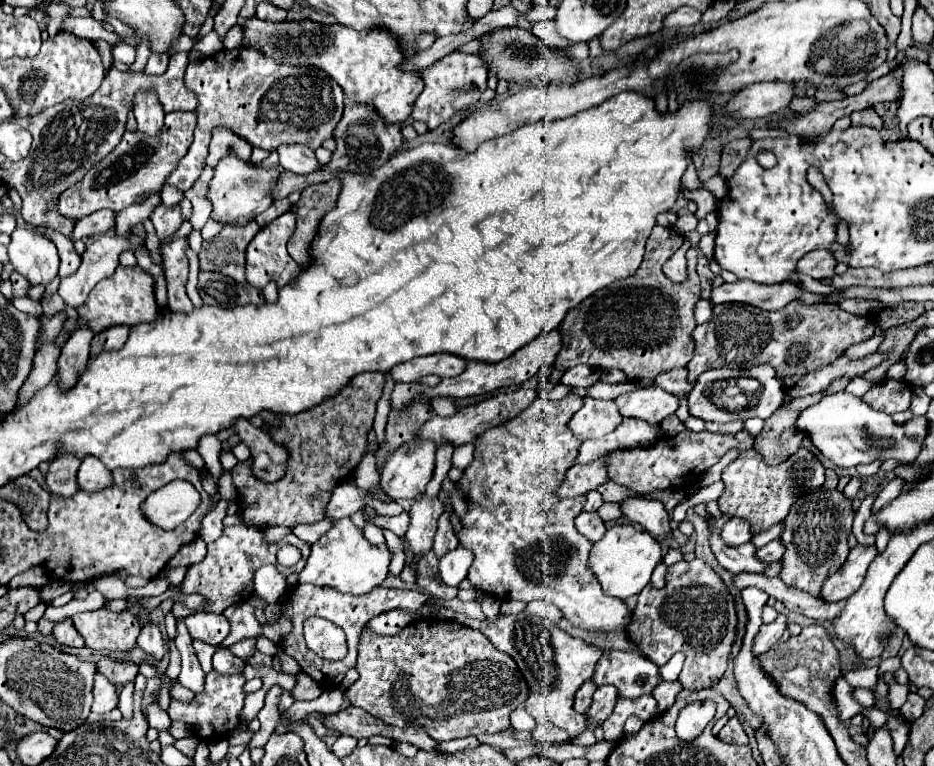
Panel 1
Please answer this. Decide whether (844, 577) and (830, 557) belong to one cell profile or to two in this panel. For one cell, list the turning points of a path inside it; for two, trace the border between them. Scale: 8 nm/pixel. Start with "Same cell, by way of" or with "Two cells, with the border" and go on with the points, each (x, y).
Two cells, with the border (819, 596), (827, 578), (830, 578), (831, 574), (835, 574), (847, 561), (850, 550)

